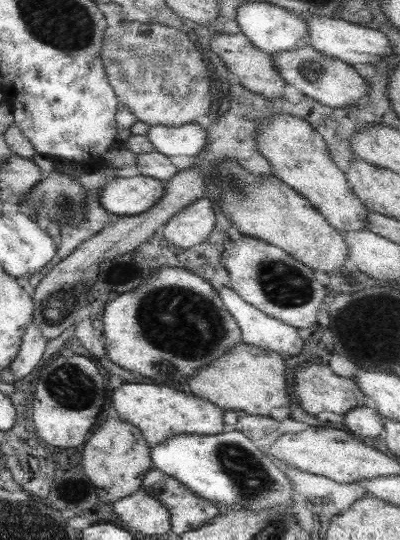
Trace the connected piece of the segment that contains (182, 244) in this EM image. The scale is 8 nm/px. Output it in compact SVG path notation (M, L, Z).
M208 194L170 217L158 236L174 247L185 249L204 243L214 225L212 199Z

